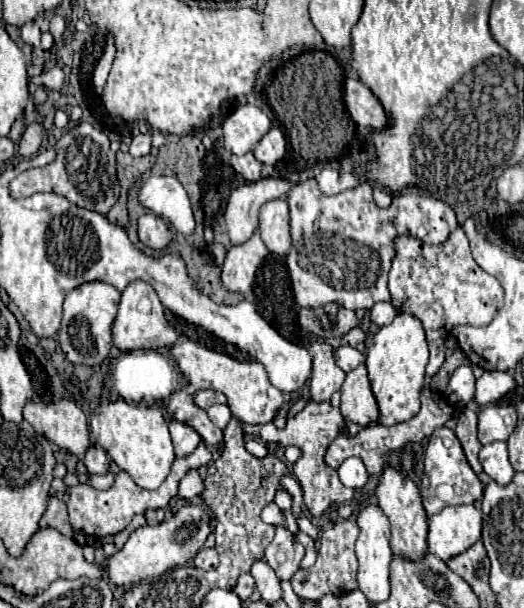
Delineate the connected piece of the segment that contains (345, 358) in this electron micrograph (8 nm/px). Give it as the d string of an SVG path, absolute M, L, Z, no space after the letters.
M338 347L336 349L336 363L346 373L352 371L354 367L358 367L358 363L364 363L364 361L366 361L366 357L354 347Z

